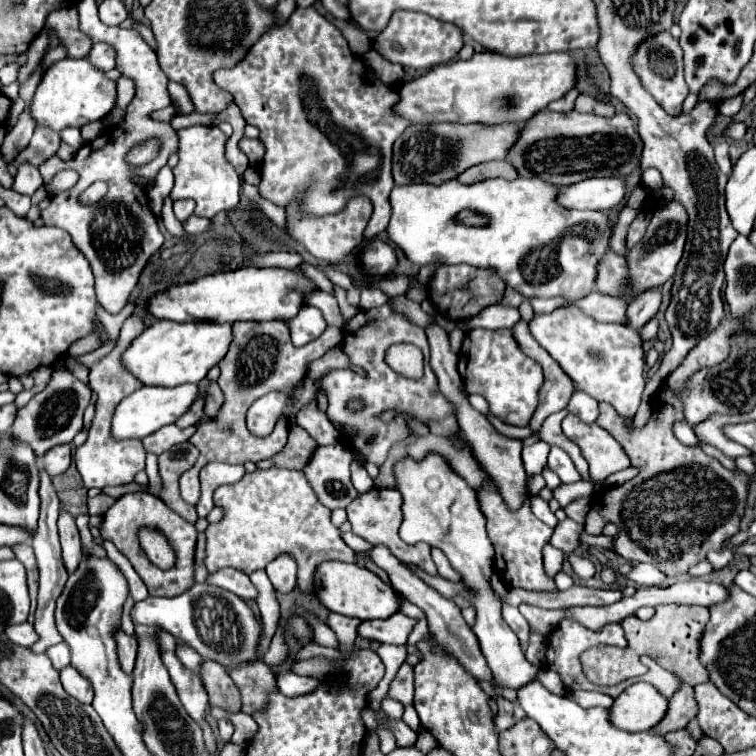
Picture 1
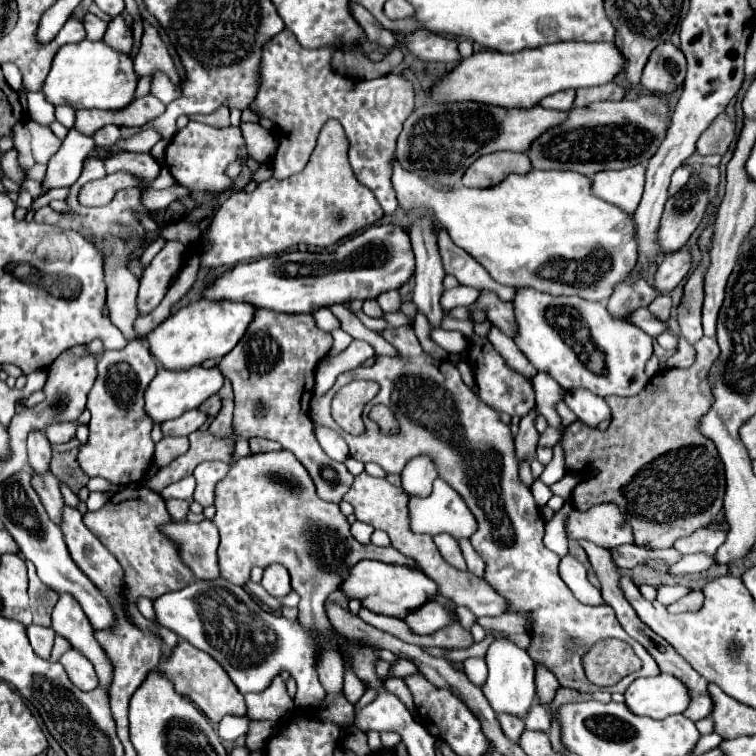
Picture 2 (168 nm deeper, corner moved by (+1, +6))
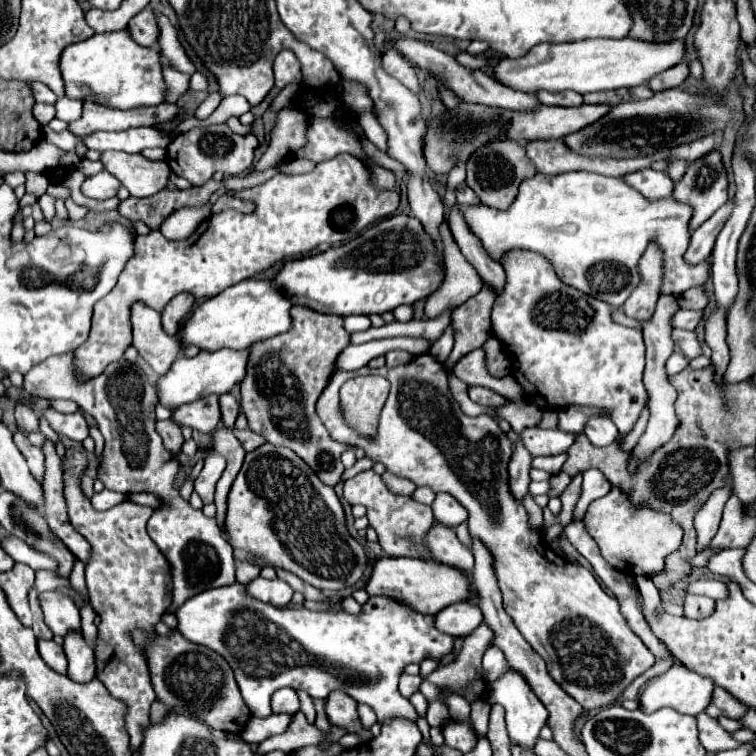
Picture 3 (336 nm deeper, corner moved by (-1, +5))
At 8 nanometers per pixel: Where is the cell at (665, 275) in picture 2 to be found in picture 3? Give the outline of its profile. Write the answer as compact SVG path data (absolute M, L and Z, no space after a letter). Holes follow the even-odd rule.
M728 200L702 226L698 226L694 230L690 246L688 246L688 252L686 252L686 262L692 262L692 264L698 262L700 264L700 262L704 262L710 256L712 246L716 242L716 236L720 234L724 222L728 220L728 214L732 214L732 206L734 206L734 202Z

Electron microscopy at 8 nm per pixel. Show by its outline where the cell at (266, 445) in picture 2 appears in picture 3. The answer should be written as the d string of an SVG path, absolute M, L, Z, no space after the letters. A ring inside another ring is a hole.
M234 428L234 436L240 440L240 444L244 446L244 450L246 452L250 452L250 450L254 450L254 448L258 448L264 440L260 438L260 436L256 436L252 430L238 430L238 428Z

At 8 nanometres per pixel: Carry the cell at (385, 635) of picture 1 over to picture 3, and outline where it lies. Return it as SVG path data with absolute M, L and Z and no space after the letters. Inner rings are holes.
M472 602L452 604L436 614L436 628L450 636L468 636L480 622L484 622L482 610Z

